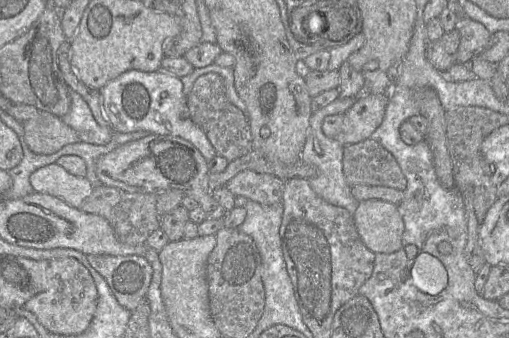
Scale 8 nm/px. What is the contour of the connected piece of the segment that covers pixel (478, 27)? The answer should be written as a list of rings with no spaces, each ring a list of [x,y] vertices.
[[[468,17],[459,18],[458,31],[461,41],[456,54],[456,63],[463,65],[480,55],[493,35],[483,24]]]

